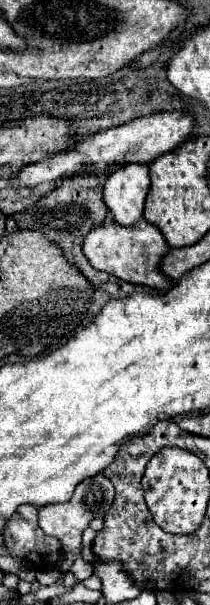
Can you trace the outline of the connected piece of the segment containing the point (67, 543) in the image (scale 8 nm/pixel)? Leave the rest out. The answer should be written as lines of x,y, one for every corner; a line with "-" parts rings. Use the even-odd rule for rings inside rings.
98,474
94,478
88,478
88,480
80,482
76,486
74,496
68,502
64,502
64,504
50,504
48,508
40,508
40,516
38,516
40,528
48,536
56,536
62,542
62,548
76,552
77,559
70,571
78,581
85,580
94,573
92,563
84,561
81,556
82,532
84,532
84,528
88,528
92,518
102,516
112,506
112,500
114,500
114,488
112,488
110,480
104,478
102,474

